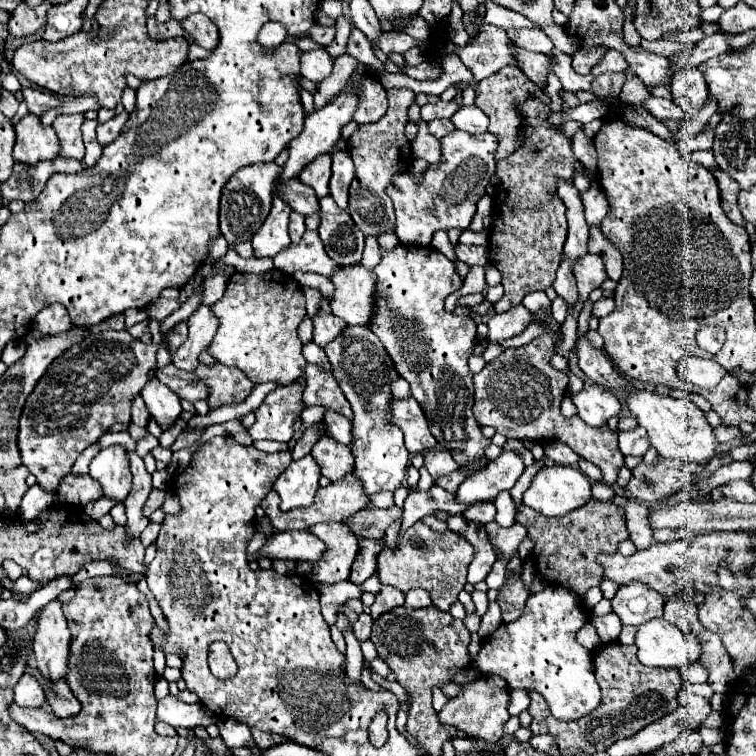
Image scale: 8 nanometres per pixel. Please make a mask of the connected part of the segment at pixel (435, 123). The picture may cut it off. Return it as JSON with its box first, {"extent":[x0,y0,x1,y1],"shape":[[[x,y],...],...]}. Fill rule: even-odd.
{"extent":[427,120,455,138],"shape":[[[431,120],[427,126],[429,126],[429,132],[431,132],[435,138],[443,138],[443,136],[449,134],[451,130],[455,130],[455,126],[453,126],[451,120]]]}

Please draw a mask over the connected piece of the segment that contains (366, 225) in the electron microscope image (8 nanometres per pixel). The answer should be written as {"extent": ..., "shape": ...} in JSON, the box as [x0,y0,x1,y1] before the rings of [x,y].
{"extent":[349,88,415,236],"shape":[[[393,88],[387,90],[389,108],[379,122],[363,124],[351,138],[349,138],[349,156],[357,168],[357,176],[349,188],[349,208],[353,222],[365,236],[379,236],[383,232],[395,230],[395,214],[393,202],[387,196],[387,186],[393,182],[393,176],[401,170],[407,170],[409,162],[413,160],[411,142],[405,138],[405,126],[409,122],[407,108],[415,100],[415,94],[407,88]]]}

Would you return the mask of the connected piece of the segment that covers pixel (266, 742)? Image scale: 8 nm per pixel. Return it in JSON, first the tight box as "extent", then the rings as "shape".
{"extent":[253,728,287,748],"shape":[[[253,728],[253,738],[255,738],[255,744],[259,746],[259,748],[273,748],[275,744],[281,744],[281,742],[285,742],[287,738],[283,736],[283,734],[271,734],[271,732],[261,732],[261,730],[257,730],[257,728]]]}

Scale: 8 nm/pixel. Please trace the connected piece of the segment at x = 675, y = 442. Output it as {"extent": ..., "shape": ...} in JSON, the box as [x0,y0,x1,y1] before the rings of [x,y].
{"extent":[627,388,717,464],"shape":[[[635,388],[627,396],[627,406],[637,418],[639,426],[647,430],[651,446],[663,458],[679,458],[693,464],[707,464],[713,458],[713,450],[717,446],[713,426],[707,422],[705,412],[691,400],[675,400],[671,396],[657,396],[653,390],[647,388]]]}

